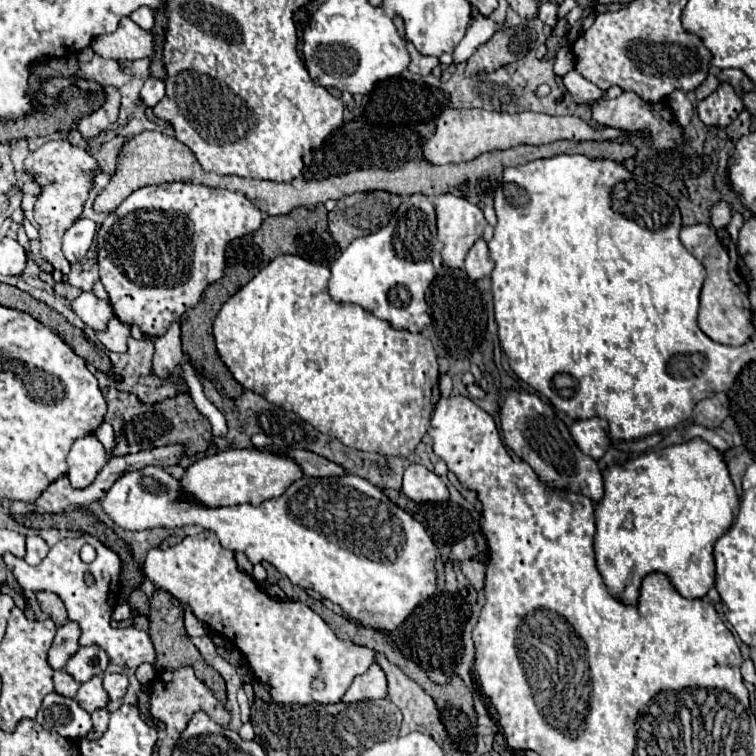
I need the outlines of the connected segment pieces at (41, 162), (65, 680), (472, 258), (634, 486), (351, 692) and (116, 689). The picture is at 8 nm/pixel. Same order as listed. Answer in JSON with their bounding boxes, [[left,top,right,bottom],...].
[[24,139,100,275],[54,669,80,697],[466,239,492,281],[594,437,740,603],[344,663,388,703],[104,673,128,701]]

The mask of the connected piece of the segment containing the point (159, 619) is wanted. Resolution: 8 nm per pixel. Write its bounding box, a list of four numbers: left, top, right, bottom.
[150,589,226,701]

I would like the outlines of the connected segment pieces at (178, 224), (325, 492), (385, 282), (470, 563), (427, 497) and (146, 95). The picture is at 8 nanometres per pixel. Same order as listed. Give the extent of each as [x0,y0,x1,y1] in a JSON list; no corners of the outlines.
[[98,183,264,337],[102,467,436,631],[328,193,440,331],[446,558,484,591],[402,465,448,503],[140,77,166,107]]

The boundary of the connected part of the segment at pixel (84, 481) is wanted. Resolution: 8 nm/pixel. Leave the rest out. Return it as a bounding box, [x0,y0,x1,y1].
[68,435,108,487]

